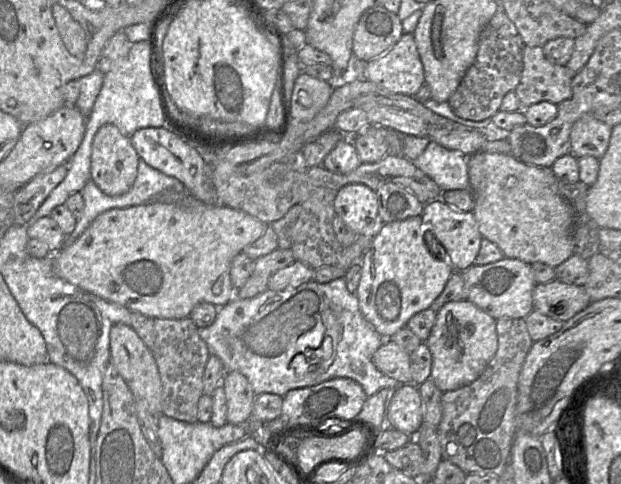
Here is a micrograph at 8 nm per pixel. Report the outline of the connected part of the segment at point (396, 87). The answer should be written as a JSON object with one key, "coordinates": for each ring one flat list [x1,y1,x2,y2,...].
{"coordinates":[[404,33,393,47,366,63,365,78,392,93,415,96,425,75,414,34]]}

